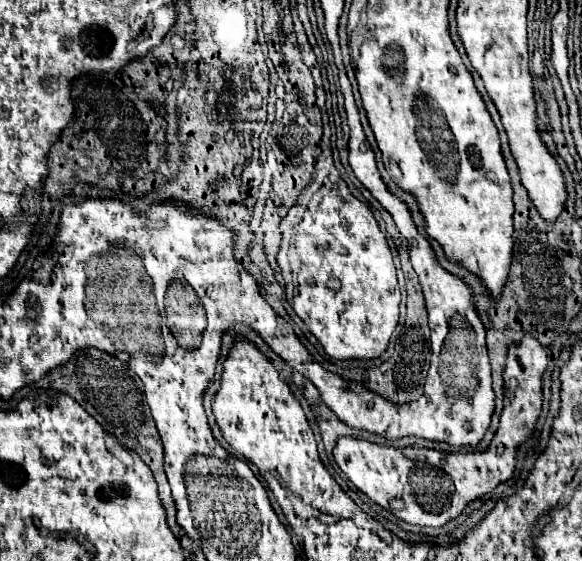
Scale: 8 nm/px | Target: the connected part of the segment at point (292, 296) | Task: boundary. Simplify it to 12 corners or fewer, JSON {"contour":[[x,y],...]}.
{"contour":[[328,140],[280,222],[286,300],[334,360],[398,324],[386,236]]}

